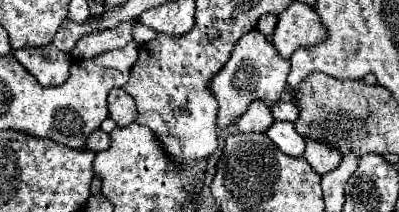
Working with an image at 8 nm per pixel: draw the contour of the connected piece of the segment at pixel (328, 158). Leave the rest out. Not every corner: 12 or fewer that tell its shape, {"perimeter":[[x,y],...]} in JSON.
{"perimeter":[[306,140],[304,158],[318,176],[338,168],[342,156]]}

